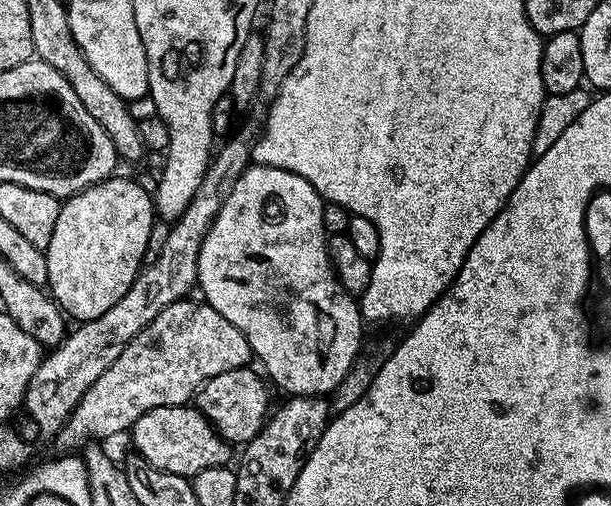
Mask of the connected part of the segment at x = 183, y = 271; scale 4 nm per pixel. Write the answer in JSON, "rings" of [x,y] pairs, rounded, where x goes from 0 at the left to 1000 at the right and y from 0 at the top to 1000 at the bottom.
{"rings":[[[401,249],[394,257],[401,273],[376,271],[368,291],[357,294],[347,306],[342,330],[336,336],[332,356],[300,427],[293,427],[288,439],[275,449],[277,464],[264,478],[264,496],[257,512],[226,542],[224,551],[214,561],[214,569],[195,593],[195,601],[175,609],[169,625],[155,625],[155,632],[142,632],[131,638],[126,654],[108,658],[106,670],[97,684],[88,684],[67,709],[67,723],[51,743],[51,759],[44,759],[44,775],[38,796],[39,816],[54,824],[57,840],[67,848],[67,858],[80,870],[92,868],[93,856],[106,842],[106,832],[116,822],[116,814],[129,798],[129,791],[195,711],[201,688],[214,680],[214,672],[267,609],[280,601],[308,591],[314,573],[322,565],[322,540],[326,538],[326,494],[345,443],[352,435],[358,411],[368,389],[378,379],[381,366],[391,356],[394,344],[411,324],[411,281],[417,257]]]}

